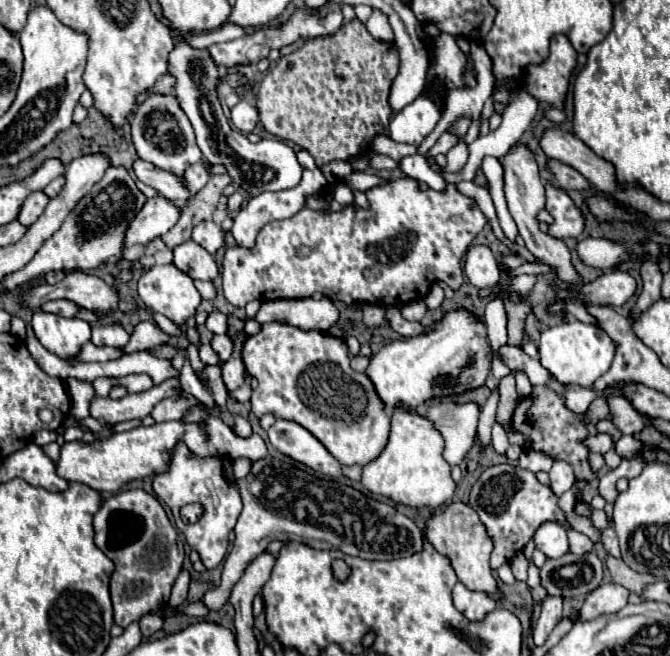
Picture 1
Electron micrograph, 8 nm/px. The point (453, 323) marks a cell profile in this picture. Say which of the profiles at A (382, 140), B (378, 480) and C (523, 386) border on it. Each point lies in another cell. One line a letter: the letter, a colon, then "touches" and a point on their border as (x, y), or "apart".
A: apart
B: touches (405, 407)
C: apart

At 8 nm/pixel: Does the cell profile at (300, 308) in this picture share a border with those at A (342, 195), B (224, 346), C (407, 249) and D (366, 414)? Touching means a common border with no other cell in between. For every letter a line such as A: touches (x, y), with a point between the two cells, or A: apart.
A: apart
B: apart
C: touches (286, 298)
D: touches (294, 326)

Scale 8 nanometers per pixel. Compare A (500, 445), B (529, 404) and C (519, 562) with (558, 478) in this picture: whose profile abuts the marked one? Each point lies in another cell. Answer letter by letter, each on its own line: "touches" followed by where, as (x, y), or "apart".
A: apart
B: touches (568, 464)
C: apart

